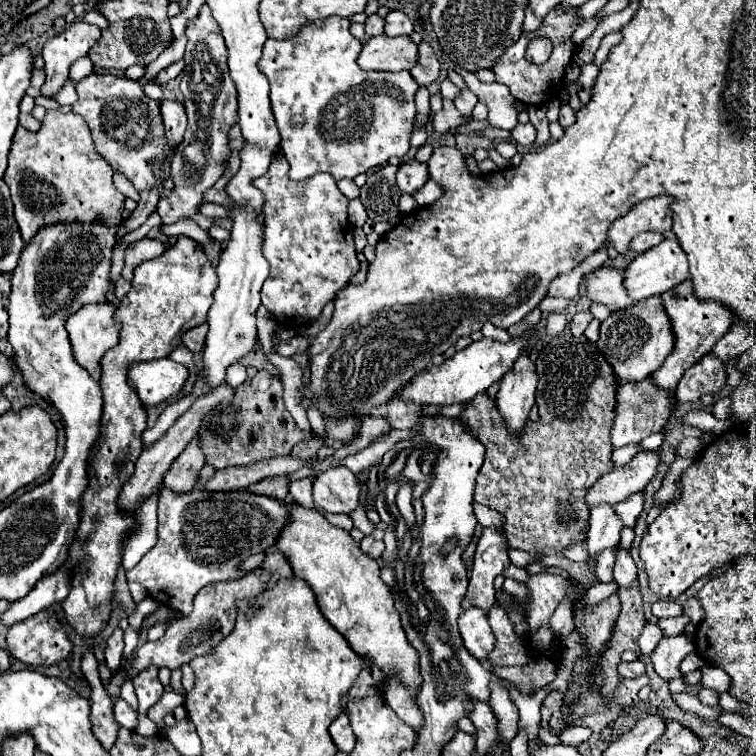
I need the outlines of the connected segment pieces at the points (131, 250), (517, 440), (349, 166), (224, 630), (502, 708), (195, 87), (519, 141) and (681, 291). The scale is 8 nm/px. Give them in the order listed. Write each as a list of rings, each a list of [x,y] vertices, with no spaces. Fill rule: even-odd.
[[[140,239],[132,245],[128,245],[126,249],[126,257],[124,257],[124,269],[122,269],[122,277],[124,279],[132,279],[132,273],[134,269],[142,263],[142,261],[148,261],[148,259],[156,259],[160,257],[162,253],[166,251],[166,245],[160,243],[158,239]]]
[[[568,327],[554,337],[538,337],[538,341],[532,345],[532,351],[536,351],[532,353],[532,357],[540,377],[536,391],[536,405],[540,409],[538,421],[526,421],[526,429],[518,437],[510,437],[506,423],[502,421],[496,403],[488,397],[488,393],[478,393],[464,407],[458,421],[486,447],[484,465],[476,479],[474,501],[492,507],[506,517],[504,535],[514,549],[556,555],[566,545],[584,541],[590,519],[590,509],[584,497],[594,481],[598,481],[598,477],[614,469],[610,425],[614,423],[618,381],[614,381],[614,371],[610,369],[606,357],[602,357],[602,353],[598,351],[596,343],[588,341],[586,337],[570,335]]]
[[[328,17],[308,23],[290,39],[268,39],[260,69],[270,79],[270,101],[280,131],[280,149],[290,163],[290,177],[302,181],[316,173],[330,173],[336,181],[354,179],[376,165],[384,165],[390,157],[404,157],[410,149],[410,133],[414,127],[416,105],[414,93],[418,83],[408,71],[362,71],[356,65],[360,55],[360,41],[350,33],[350,19]],[[396,89],[398,95],[390,95]]]
[[[270,551],[266,555],[264,565],[260,569],[250,571],[240,581],[226,581],[226,583],[208,585],[206,589],[202,589],[196,595],[194,609],[192,609],[192,613],[188,617],[182,617],[178,621],[176,619],[174,621],[168,621],[168,631],[166,631],[166,635],[162,639],[158,639],[158,641],[146,641],[144,645],[138,647],[136,657],[126,667],[126,679],[136,677],[140,671],[144,671],[150,665],[178,669],[180,665],[190,663],[196,655],[208,653],[208,649],[216,647],[232,631],[234,619],[236,619],[236,607],[234,607],[234,603],[238,599],[258,597],[260,593],[264,593],[266,589],[270,589],[276,583],[276,579],[280,579],[280,577],[292,577],[292,569],[290,569],[286,557],[282,557],[282,553]]]
[[[492,685],[492,709],[494,709],[494,715],[498,719],[498,733],[500,733],[500,737],[504,741],[514,739],[514,735],[518,731],[518,727],[516,727],[518,711],[516,711],[514,703],[510,701],[508,691],[504,687]]]
[[[202,5],[198,17],[188,23],[186,35],[188,35],[188,45],[184,55],[186,67],[182,73],[180,91],[184,95],[188,129],[186,129],[184,141],[178,145],[174,153],[172,167],[170,167],[174,193],[158,201],[156,211],[162,217],[164,225],[172,225],[182,219],[194,219],[194,215],[200,213],[200,207],[204,203],[202,201],[204,191],[210,189],[226,171],[228,157],[230,157],[228,131],[238,119],[238,103],[236,103],[238,93],[228,73],[226,43],[208,5]]]
[[[528,123],[528,125],[516,125],[512,131],[510,131],[510,139],[516,143],[516,145],[532,145],[534,139],[536,139],[536,129]]]
[[[690,279],[686,283],[682,281],[678,287],[662,293],[662,301],[664,301],[668,317],[672,321],[672,331],[676,335],[676,347],[674,347],[674,353],[664,361],[664,365],[656,373],[652,373],[652,381],[658,387],[674,393],[682,373],[688,367],[692,367],[696,361],[700,361],[706,353],[712,351],[712,347],[732,327],[734,317],[730,317],[730,309],[726,309],[726,305],[718,305],[718,301],[698,301],[694,297],[694,287],[692,287]]]

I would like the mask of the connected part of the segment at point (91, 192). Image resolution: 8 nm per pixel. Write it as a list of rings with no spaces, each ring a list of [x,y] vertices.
[[[48,111],[42,127],[36,133],[18,125],[12,139],[4,181],[10,187],[14,217],[26,243],[42,225],[56,221],[92,223],[94,219],[102,219],[106,225],[118,225],[122,221],[126,197],[116,191],[110,165],[106,165],[106,161],[94,153],[94,143],[86,121],[72,111]]]

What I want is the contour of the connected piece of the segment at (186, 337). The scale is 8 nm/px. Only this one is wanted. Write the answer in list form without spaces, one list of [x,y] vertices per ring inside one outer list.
[[[200,325],[188,333],[182,335],[182,343],[192,351],[192,353],[200,353],[202,347],[204,347],[204,339],[206,339],[206,333],[208,333],[208,325]]]

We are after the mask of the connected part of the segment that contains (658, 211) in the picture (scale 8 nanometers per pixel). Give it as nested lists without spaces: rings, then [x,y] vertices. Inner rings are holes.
[[[652,197],[636,205],[628,215],[616,219],[608,231],[608,243],[614,245],[618,253],[630,249],[630,241],[644,231],[664,233],[672,225],[672,211],[668,209],[670,197]]]

